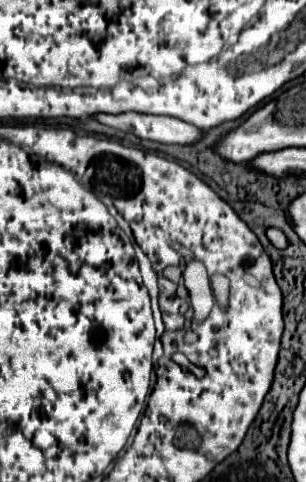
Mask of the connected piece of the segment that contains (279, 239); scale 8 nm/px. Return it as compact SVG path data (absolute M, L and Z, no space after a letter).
M266 228L266 236L268 236L268 240L270 240L276 248L286 248L286 246L288 246L286 236L284 236L278 228Z

